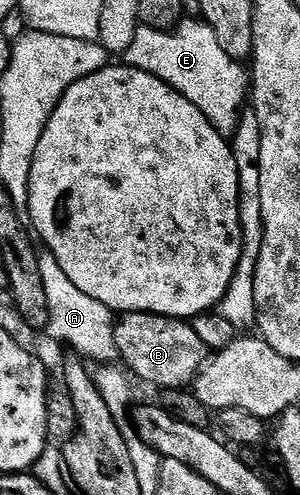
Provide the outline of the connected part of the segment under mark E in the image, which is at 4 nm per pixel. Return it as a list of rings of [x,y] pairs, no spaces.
[[[183,19],[170,31],[136,28],[125,61],[132,69],[152,73],[170,89],[177,90],[222,137],[234,138],[244,116],[243,105],[245,109],[249,101],[249,73],[221,47],[206,21]]]

